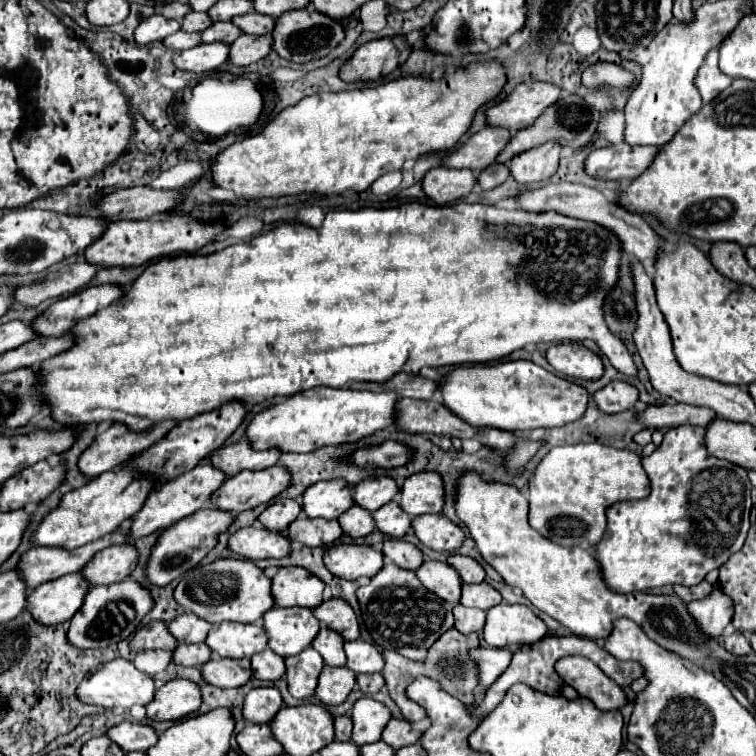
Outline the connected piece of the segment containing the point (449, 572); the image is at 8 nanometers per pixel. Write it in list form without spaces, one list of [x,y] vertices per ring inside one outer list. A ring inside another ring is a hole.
[[[424,561],[416,571],[418,579],[426,589],[436,593],[440,599],[448,603],[460,603],[462,595],[462,579],[456,575],[456,569],[442,561]]]

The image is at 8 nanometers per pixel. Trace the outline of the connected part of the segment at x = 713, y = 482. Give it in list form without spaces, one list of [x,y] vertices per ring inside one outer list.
[[[680,425],[680,427],[672,427],[664,433],[664,441],[662,445],[650,455],[650,457],[642,457],[642,465],[648,473],[648,479],[652,483],[652,493],[650,497],[642,499],[642,501],[634,501],[634,503],[616,503],[608,509],[608,531],[604,533],[604,539],[598,543],[598,563],[604,571],[604,579],[608,583],[608,587],[612,587],[614,591],[620,591],[620,593],[632,593],[632,591],[646,591],[646,589],[654,589],[654,587],[662,587],[662,585],[696,585],[704,579],[704,575],[712,569],[718,569],[722,563],[728,561],[728,557],[736,551],[740,551],[740,547],[744,545],[744,539],[746,539],[746,533],[750,529],[750,479],[748,479],[748,473],[746,469],[738,467],[738,465],[732,465],[728,461],[722,461],[722,459],[716,459],[712,457],[708,451],[706,451],[706,441],[704,441],[704,435],[706,435],[706,429],[704,427],[692,427],[692,425]]]

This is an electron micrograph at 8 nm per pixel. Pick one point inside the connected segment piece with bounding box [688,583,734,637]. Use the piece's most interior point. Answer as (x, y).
(714, 612)

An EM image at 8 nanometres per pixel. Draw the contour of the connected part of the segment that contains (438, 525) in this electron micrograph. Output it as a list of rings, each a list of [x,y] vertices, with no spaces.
[[[444,513],[418,515],[412,519],[412,529],[416,537],[434,551],[454,553],[464,543],[464,531],[452,523]]]

